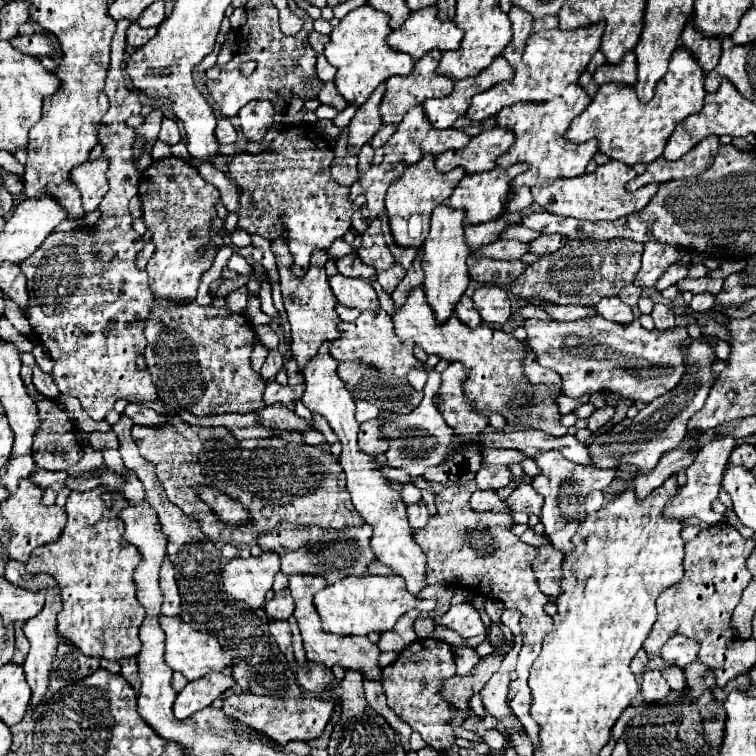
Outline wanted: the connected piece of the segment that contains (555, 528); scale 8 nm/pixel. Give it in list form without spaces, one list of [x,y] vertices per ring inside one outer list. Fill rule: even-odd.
[[[550,450],[534,456],[538,468],[542,470],[540,476],[532,480],[532,486],[536,492],[544,496],[544,506],[540,514],[540,522],[544,524],[546,536],[550,538],[552,546],[562,550],[562,554],[568,554],[572,550],[572,536],[576,534],[580,522],[586,516],[584,500],[592,490],[604,490],[616,480],[616,470],[600,470],[594,466],[580,466],[570,460],[566,460],[560,452]]]

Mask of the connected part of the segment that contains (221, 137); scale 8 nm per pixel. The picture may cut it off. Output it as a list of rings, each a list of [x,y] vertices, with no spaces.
[[[220,118],[216,126],[216,140],[220,144],[234,144],[236,142],[236,128],[230,124],[228,118]]]

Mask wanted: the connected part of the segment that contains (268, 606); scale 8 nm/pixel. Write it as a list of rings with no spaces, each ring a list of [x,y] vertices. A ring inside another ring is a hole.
[[[282,590],[274,594],[274,600],[264,604],[264,610],[268,620],[288,620],[294,612],[294,600],[288,590]]]

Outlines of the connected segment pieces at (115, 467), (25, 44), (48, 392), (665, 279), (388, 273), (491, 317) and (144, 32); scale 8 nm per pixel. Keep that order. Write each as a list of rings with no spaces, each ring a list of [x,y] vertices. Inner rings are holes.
[[[109,449],[103,453],[104,464],[107,469],[112,470],[120,475],[127,472],[118,450]]]
[[[32,34],[32,36],[16,36],[10,40],[10,44],[30,56],[52,56],[54,48],[46,34]]]
[[[34,366],[32,382],[34,382],[34,386],[38,388],[38,392],[42,392],[44,396],[48,396],[48,398],[56,398],[56,396],[60,396],[60,392],[56,390],[56,384],[52,382],[52,376],[50,376],[50,374],[44,374],[38,366]]]
[[[672,264],[672,266],[664,272],[664,276],[656,282],[656,290],[664,290],[664,288],[668,288],[668,286],[674,286],[676,282],[680,282],[680,280],[686,278],[686,272],[688,272],[688,268],[680,266],[680,264]]]
[[[396,264],[396,266],[388,268],[388,270],[380,270],[378,272],[378,284],[382,286],[384,292],[392,294],[396,290],[396,286],[402,282],[404,274],[406,274],[406,270],[400,264]]]
[[[482,286],[474,292],[474,306],[484,322],[504,324],[510,318],[510,298],[508,292],[498,286]]]
[[[132,22],[132,26],[126,32],[126,44],[130,48],[140,48],[146,42],[150,42],[156,36],[156,28],[140,28],[136,22]]]

